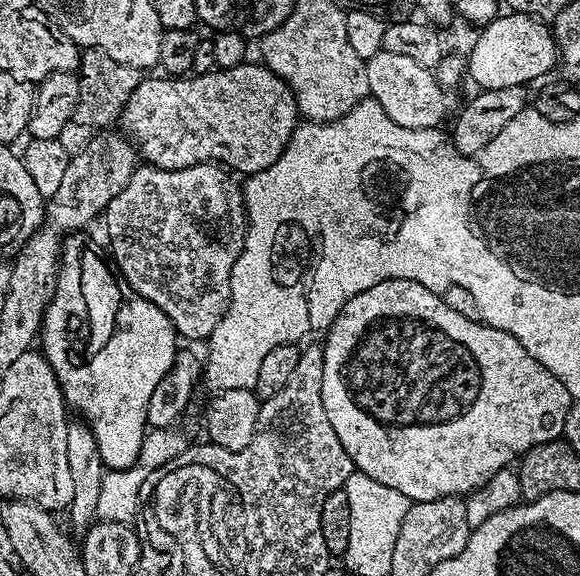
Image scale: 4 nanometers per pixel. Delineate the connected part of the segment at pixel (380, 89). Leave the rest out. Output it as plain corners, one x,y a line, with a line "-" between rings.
381,49
379,53
367,58
364,66
364,74
368,80
368,92
378,103
382,103
382,111
398,127
407,129
435,129
441,123
440,120
448,113
448,97
445,86
441,85
440,78
429,66
410,59
410,55
394,55
394,51

